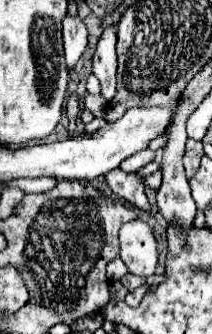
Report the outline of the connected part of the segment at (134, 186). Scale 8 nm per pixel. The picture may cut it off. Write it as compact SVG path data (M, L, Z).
M116 168L110 174L106 174L104 178L114 194L118 194L120 198L126 198L130 204L138 206L140 210L150 212L146 192L142 188L142 180L138 178L138 174L128 174L128 172L122 172L120 168Z

